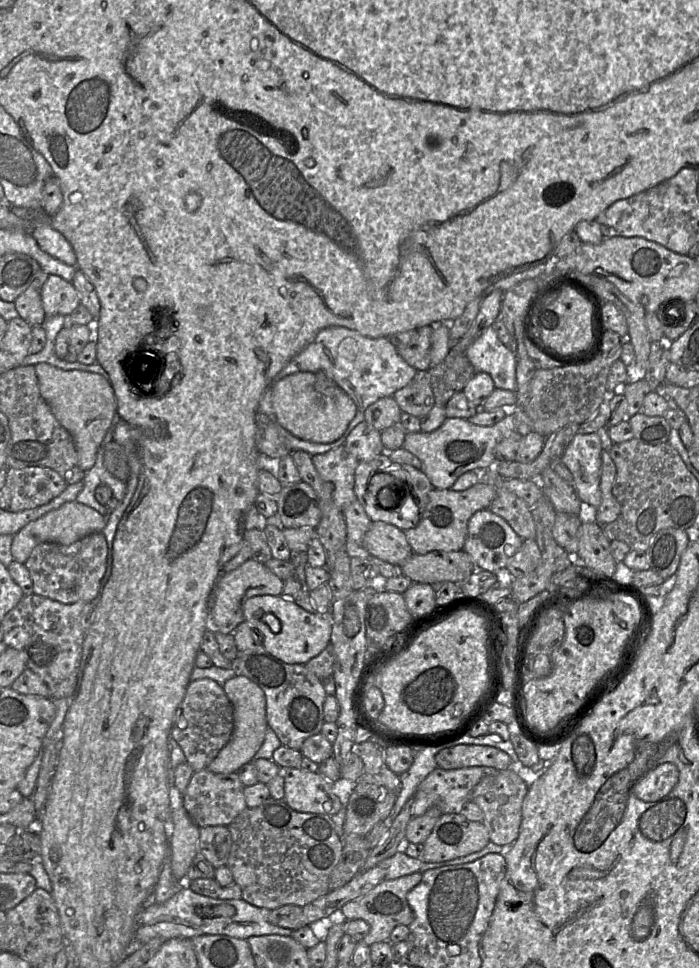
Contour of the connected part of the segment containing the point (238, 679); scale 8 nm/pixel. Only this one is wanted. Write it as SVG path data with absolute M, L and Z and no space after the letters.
M241 674L227 680L222 688L233 706L234 729L231 739L208 765L207 770L216 774L230 774L237 772L243 765L252 762L254 755L264 742L268 727L266 699L263 690Z

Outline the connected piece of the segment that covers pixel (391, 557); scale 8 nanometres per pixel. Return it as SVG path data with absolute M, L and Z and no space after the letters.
M372 522L363 539L363 548L371 556L402 566L413 554L405 532L385 522Z

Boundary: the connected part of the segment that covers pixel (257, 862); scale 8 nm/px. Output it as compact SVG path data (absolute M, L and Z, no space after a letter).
M271 797L260 806L246 808L238 815L227 826L232 838L227 867L242 890L242 899L256 907L275 910L285 905L304 907L330 892L330 875L343 851L342 839L336 833L331 816L297 812L284 799Z

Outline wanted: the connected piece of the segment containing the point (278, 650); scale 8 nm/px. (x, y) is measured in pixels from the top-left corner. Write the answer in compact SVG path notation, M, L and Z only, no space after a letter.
M259 595L243 604L244 620L262 635L262 646L287 664L306 664L329 644L332 624L328 617L310 613L283 596Z

